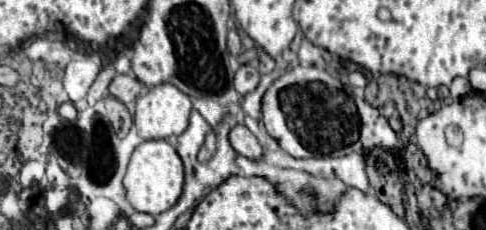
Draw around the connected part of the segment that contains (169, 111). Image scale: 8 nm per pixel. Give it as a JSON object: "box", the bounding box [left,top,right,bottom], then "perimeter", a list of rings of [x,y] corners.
{"box":[133,83,189,139],"perimeter":[[[161,83],[137,99],[133,119],[141,139],[169,139],[189,127],[189,113],[189,95],[171,83]]]}

